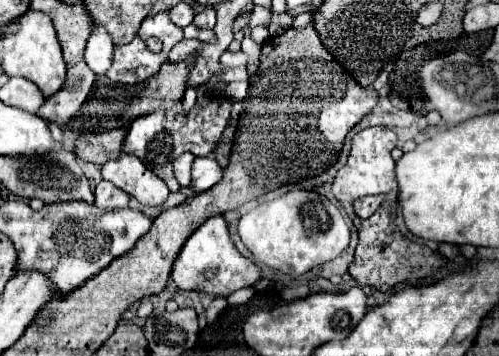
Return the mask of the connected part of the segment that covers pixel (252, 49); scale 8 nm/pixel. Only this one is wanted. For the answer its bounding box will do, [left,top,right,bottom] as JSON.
[241,31,261,75]

